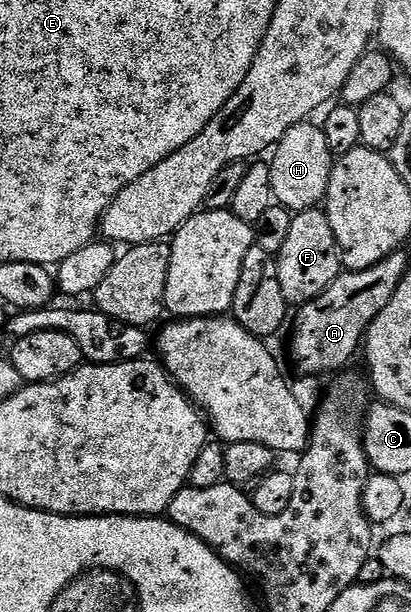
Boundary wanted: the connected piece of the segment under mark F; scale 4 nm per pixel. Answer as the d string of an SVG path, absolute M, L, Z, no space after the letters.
M314 208L294 213L285 230L285 239L281 242L281 251L276 251L277 271L279 272L279 284L283 284L283 296L290 307L300 308L305 303L315 300L325 291L331 283L343 273L341 264L341 249L337 247L335 232L331 232L329 218L324 209Z

